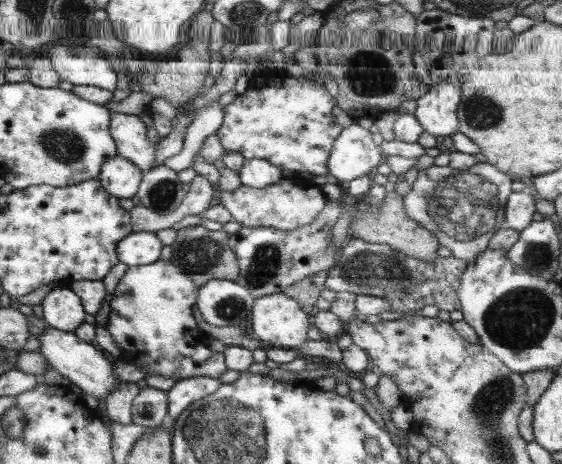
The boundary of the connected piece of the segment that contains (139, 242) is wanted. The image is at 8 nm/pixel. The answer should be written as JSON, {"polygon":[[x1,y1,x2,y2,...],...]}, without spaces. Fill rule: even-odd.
{"polygon":[[131,231,115,244,120,263,127,267,154,263,160,257,161,247,161,241,155,233,141,231]]}

